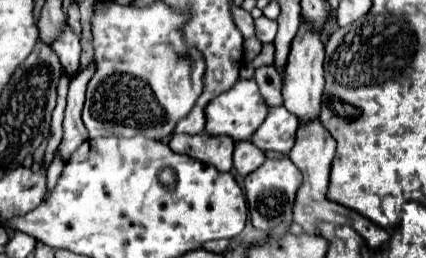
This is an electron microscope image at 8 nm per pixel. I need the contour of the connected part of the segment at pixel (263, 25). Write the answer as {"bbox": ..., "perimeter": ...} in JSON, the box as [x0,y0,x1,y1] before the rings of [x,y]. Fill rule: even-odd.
{"bbox":[256,16,276,42],"perimeter":[[[260,16],[256,20],[256,38],[260,42],[274,42],[276,36],[276,22],[268,20],[266,16]]]}

